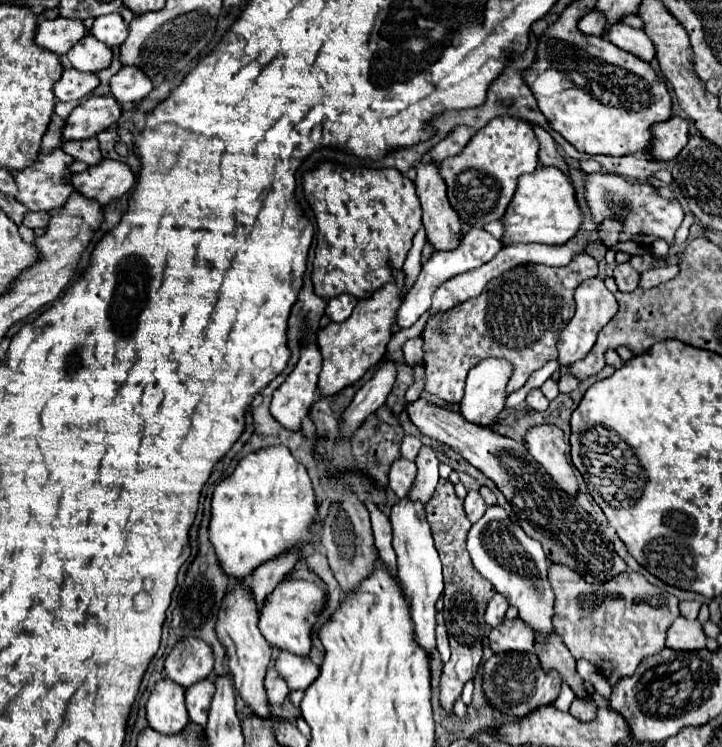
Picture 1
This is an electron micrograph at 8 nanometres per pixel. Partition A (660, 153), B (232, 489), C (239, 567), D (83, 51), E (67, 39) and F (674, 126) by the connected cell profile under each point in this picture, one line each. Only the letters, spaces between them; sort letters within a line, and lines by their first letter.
A F
B C
D
E

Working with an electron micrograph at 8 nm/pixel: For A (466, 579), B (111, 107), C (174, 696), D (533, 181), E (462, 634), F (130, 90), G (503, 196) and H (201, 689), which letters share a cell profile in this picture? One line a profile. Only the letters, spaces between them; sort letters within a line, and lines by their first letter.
A E
B
C
D
F
G
H

